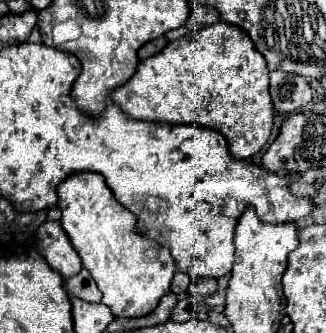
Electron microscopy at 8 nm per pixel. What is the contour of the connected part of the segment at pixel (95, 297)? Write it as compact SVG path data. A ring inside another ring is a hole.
M84 268L76 276L72 276L66 282L66 286L68 286L72 296L78 296L78 298L82 298L86 302L100 302L102 300L102 292L94 284L94 278L90 276L90 272L86 272Z

